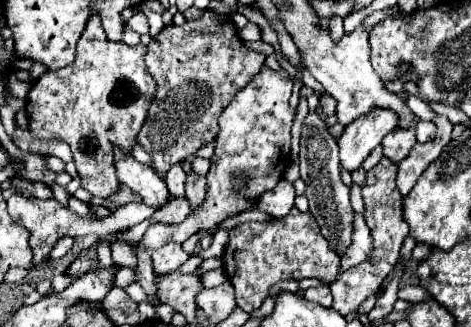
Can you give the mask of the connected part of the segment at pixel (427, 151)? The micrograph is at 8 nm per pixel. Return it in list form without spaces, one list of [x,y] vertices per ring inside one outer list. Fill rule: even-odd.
[[[438,115],[434,119],[434,123],[438,125],[438,133],[436,139],[432,139],[432,143],[416,143],[412,147],[412,153],[398,163],[398,175],[396,175],[396,185],[400,189],[402,195],[406,195],[418,181],[418,177],[422,175],[422,171],[434,161],[438,159],[438,155],[442,153],[442,149],[451,141],[451,133],[453,124],[445,115]]]

